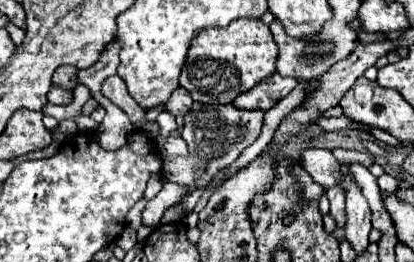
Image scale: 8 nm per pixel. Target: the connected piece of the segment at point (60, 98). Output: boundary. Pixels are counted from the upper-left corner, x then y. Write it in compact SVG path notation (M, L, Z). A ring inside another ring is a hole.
M52 87L50 93L48 93L48 101L56 103L56 105L68 105L72 99L74 99L72 91L66 91L66 89L60 89L60 87Z

